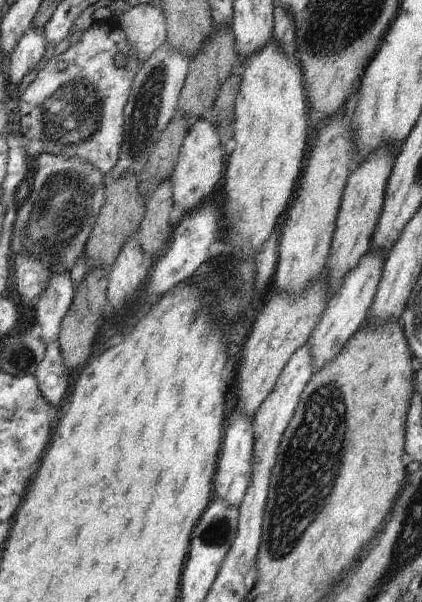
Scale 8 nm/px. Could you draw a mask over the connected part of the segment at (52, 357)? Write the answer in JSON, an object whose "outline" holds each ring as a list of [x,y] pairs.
{"outline":[[[57,340],[47,345],[43,360],[34,374],[38,380],[38,389],[43,398],[59,409],[57,405],[65,399],[72,385],[72,377],[65,368],[64,360]]]}

